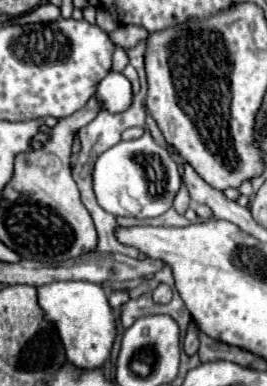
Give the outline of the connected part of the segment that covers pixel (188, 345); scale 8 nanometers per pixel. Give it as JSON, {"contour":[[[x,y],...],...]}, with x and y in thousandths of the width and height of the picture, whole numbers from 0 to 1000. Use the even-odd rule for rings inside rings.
{"contour":[[[715,834],[708,860],[700,860],[693,881],[685,881],[685,907],[693,907],[700,922],[723,922],[738,912],[738,902],[745,902],[745,881],[738,881],[738,865],[730,865],[730,839]]]}

